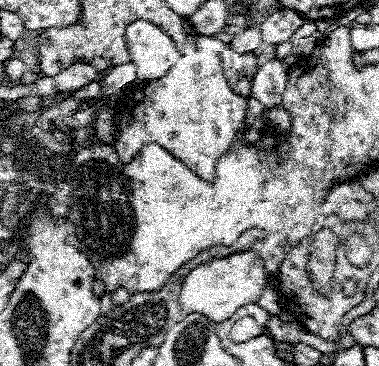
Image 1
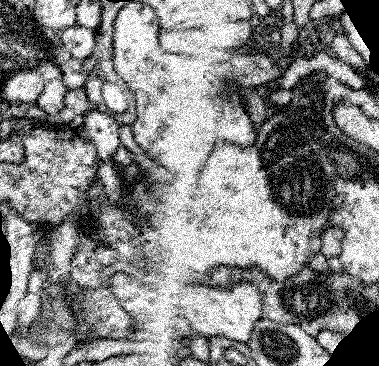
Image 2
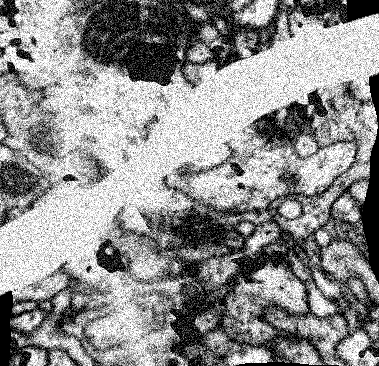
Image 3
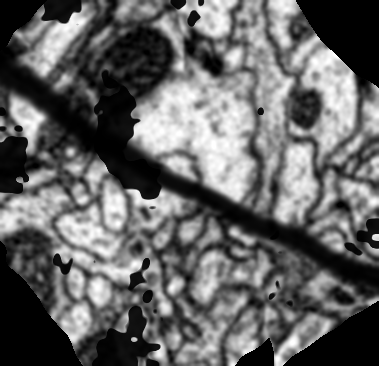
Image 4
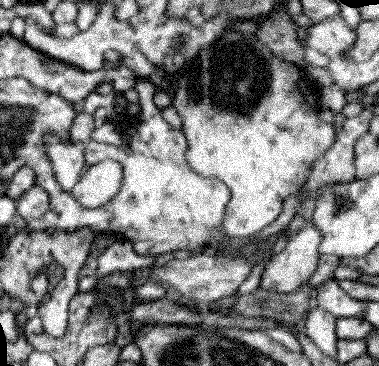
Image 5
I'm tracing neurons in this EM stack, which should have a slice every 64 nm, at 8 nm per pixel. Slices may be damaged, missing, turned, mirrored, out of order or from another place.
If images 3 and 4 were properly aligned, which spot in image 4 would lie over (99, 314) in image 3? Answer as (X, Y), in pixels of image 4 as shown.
(322, 225)

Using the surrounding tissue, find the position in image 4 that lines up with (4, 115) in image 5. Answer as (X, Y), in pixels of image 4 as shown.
(21, 238)

